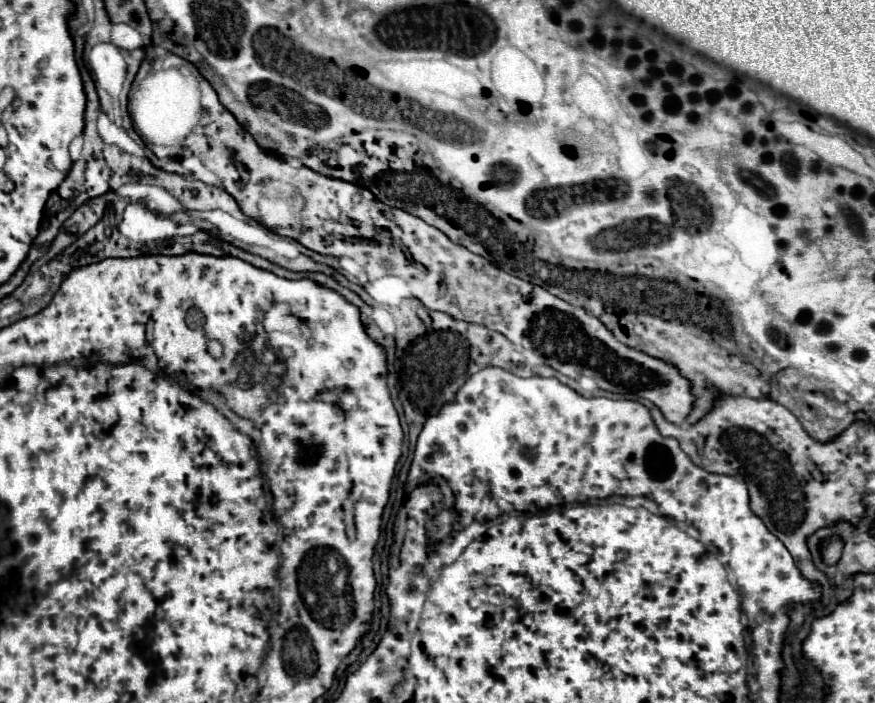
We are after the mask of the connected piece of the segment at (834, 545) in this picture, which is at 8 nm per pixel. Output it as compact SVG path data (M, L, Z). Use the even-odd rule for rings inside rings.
M833 538L825 548L823 548L823 558L827 564L833 564L839 560L841 556L841 548L843 548L843 542L839 538Z

